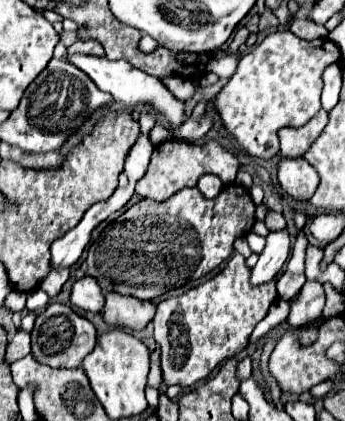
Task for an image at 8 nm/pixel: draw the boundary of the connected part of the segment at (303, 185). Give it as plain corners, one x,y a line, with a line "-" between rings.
281,159
277,165
277,179
285,193
299,201
309,201
313,191
317,189
319,175
313,167
303,159

